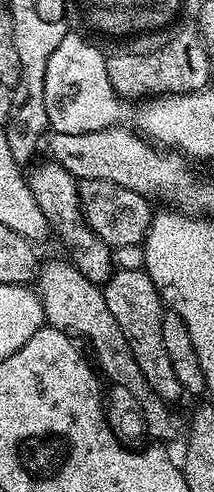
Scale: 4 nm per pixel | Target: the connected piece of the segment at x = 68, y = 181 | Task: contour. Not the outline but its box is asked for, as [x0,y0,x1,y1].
[26,161,114,285]

